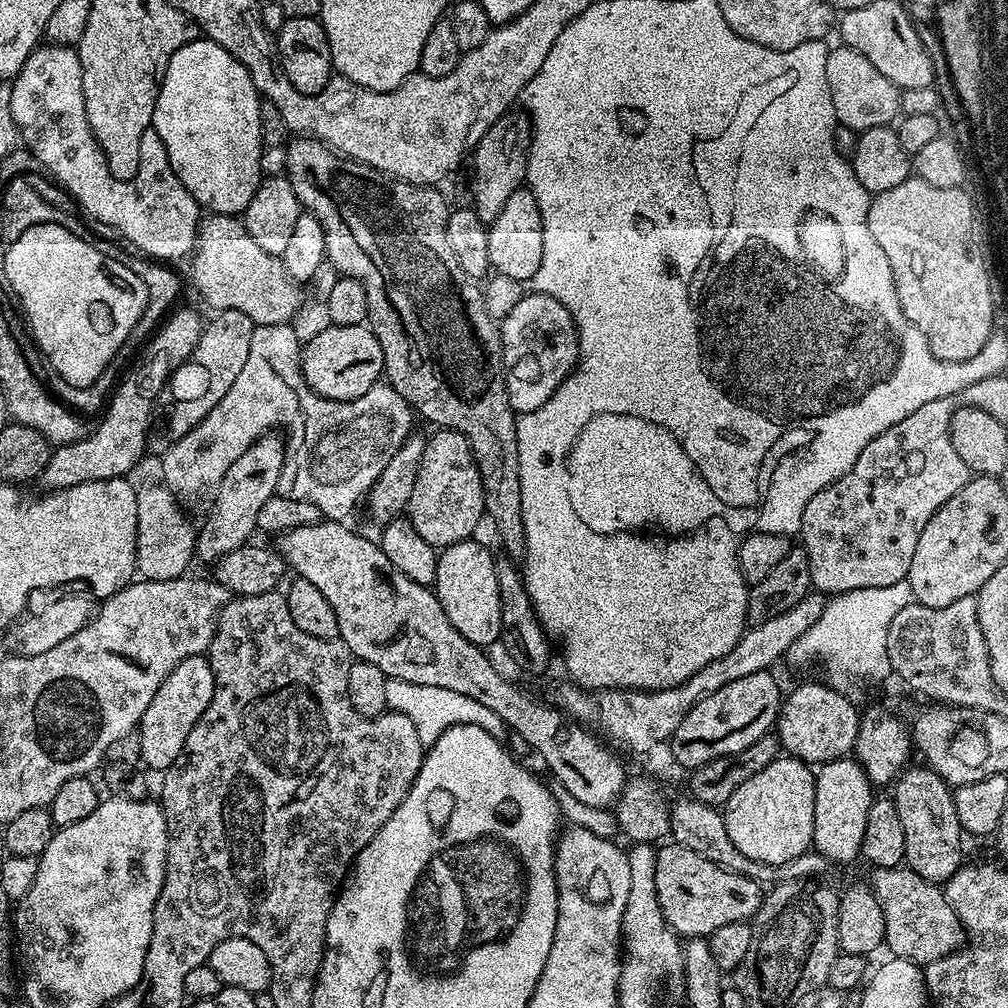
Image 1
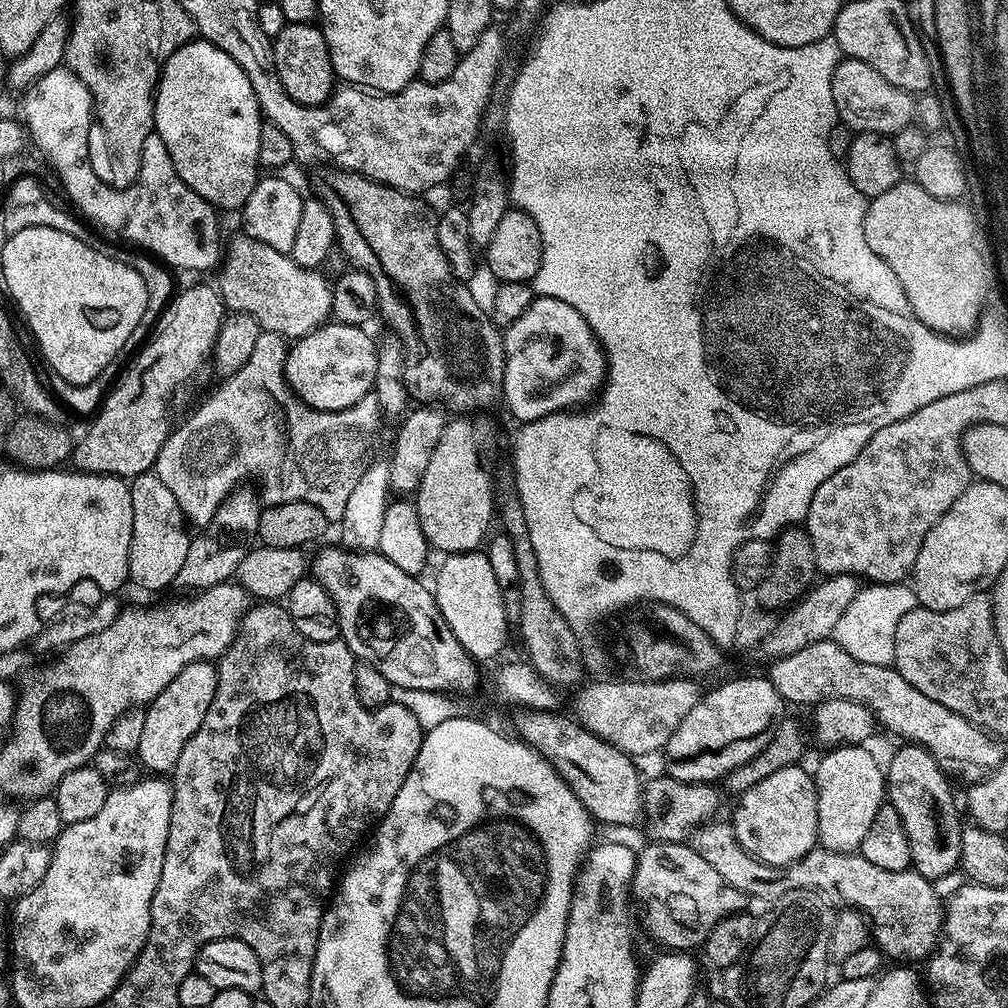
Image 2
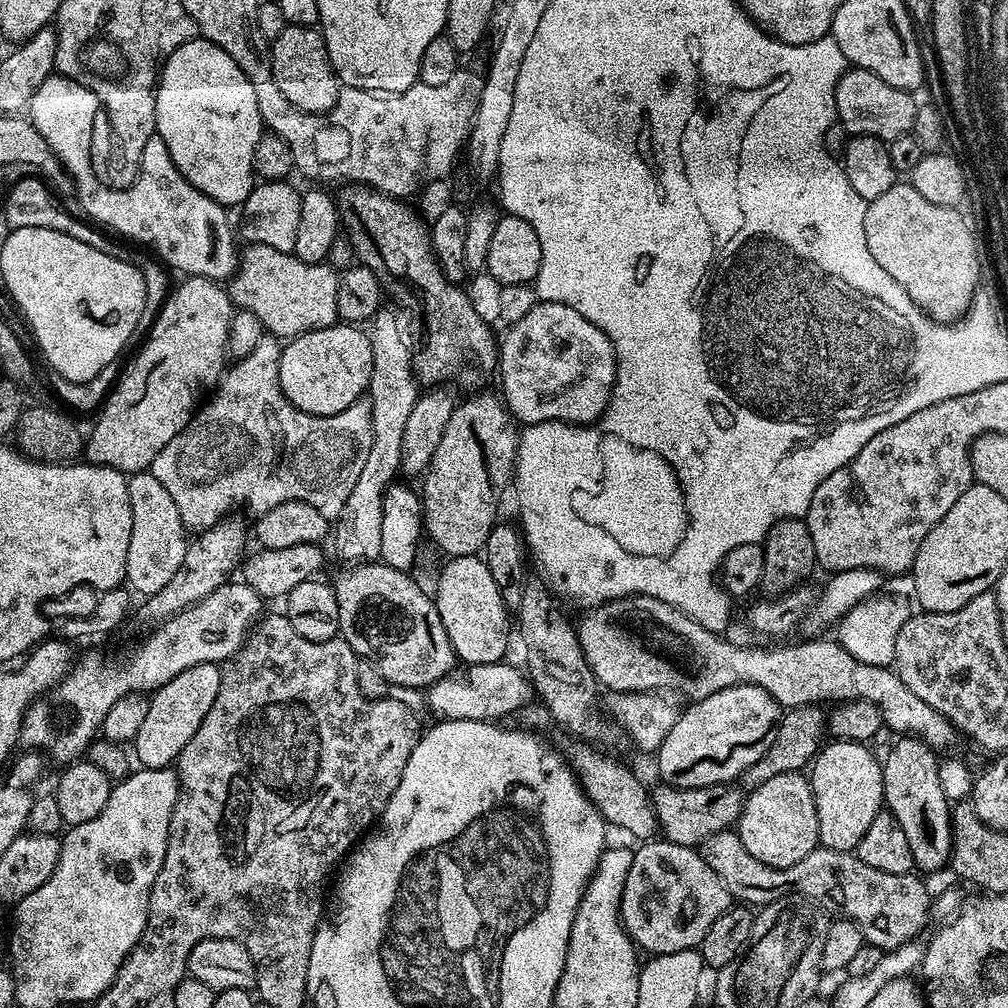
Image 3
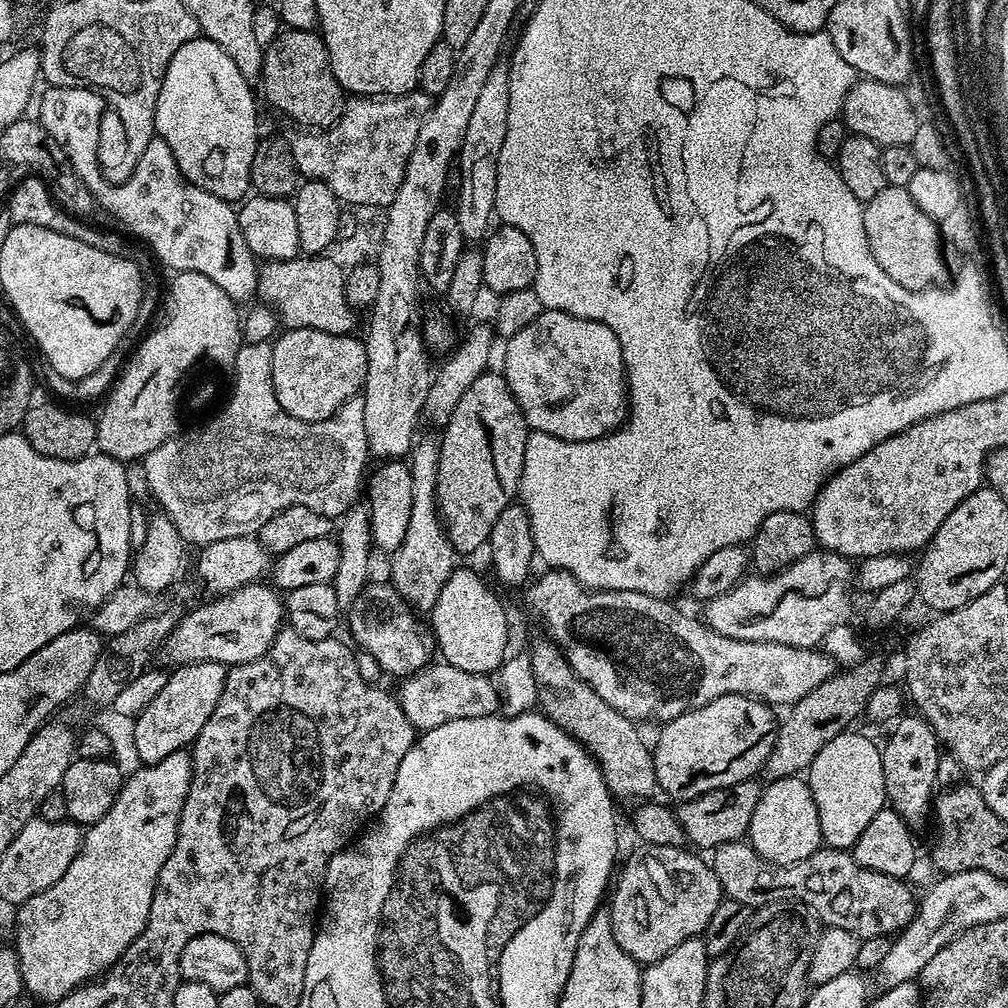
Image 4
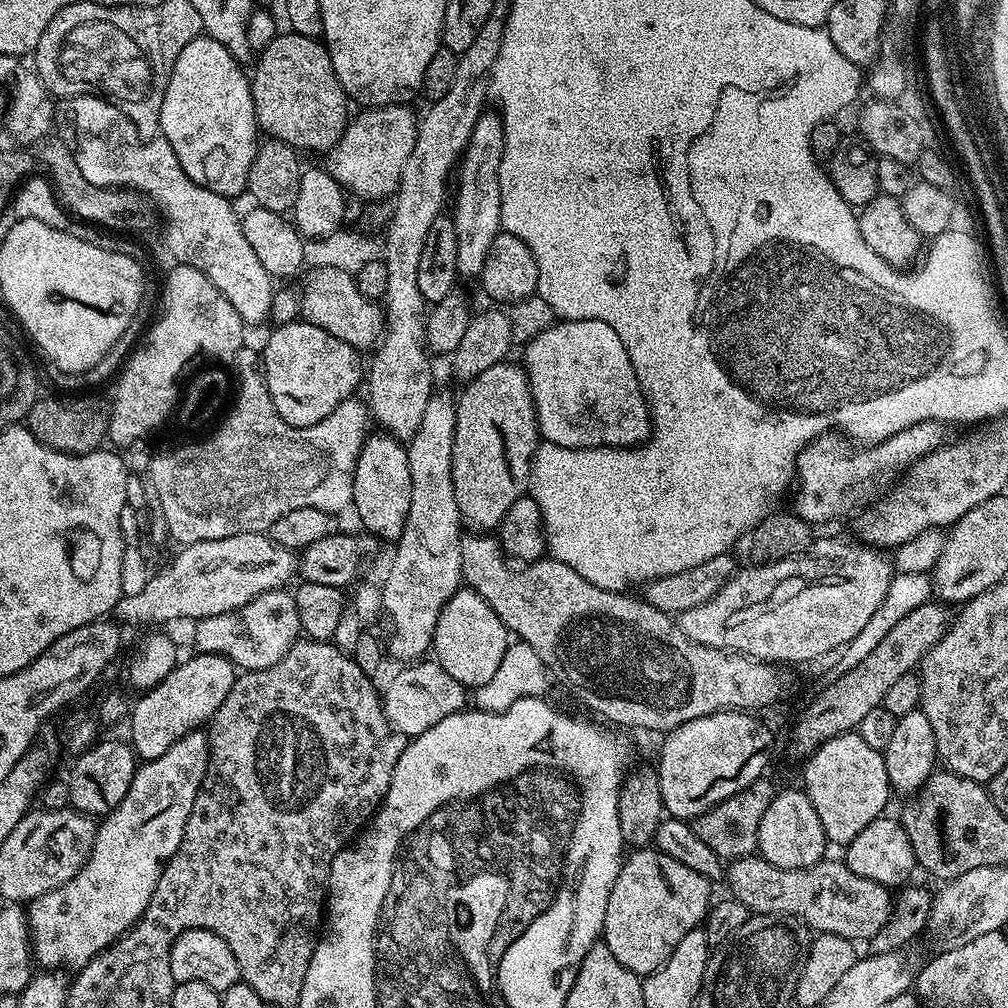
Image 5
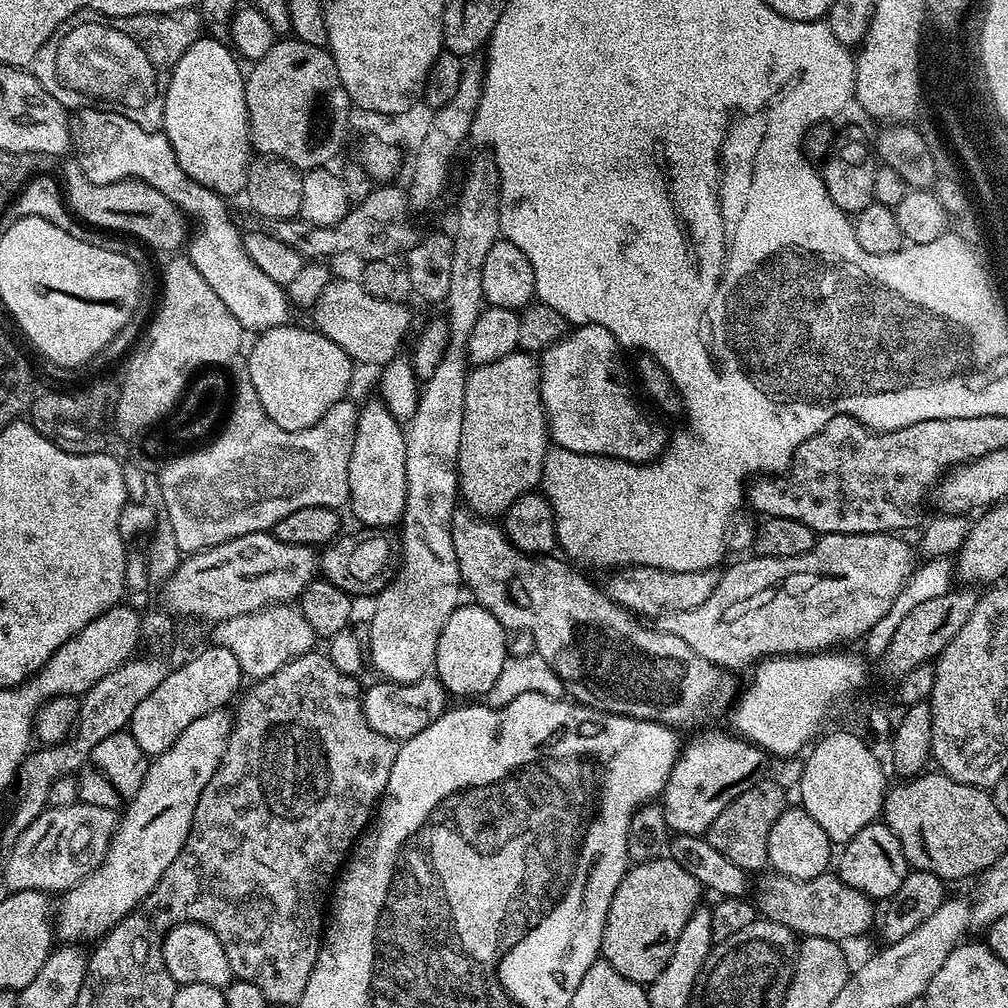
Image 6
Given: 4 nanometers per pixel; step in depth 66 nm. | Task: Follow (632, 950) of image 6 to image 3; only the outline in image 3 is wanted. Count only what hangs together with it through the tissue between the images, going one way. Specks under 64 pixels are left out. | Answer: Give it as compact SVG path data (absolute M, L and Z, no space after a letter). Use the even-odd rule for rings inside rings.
M663 838L653 839L651 842L641 843L640 848L632 853L632 865L630 866L630 874L626 874L626 886L622 890L622 902L620 903L620 921L624 924L624 931L636 945L637 949L648 951L652 956L661 956L662 954L674 954L678 950L686 950L687 948L699 949L702 938L706 938L706 934L710 931L710 926L714 926L714 922L718 922L718 918L727 908L733 907L734 898L726 890L726 886L718 878L718 874L714 874L714 870L710 870L710 866L706 866L706 862L700 856L696 848L687 848L681 844L671 844L670 841Z

